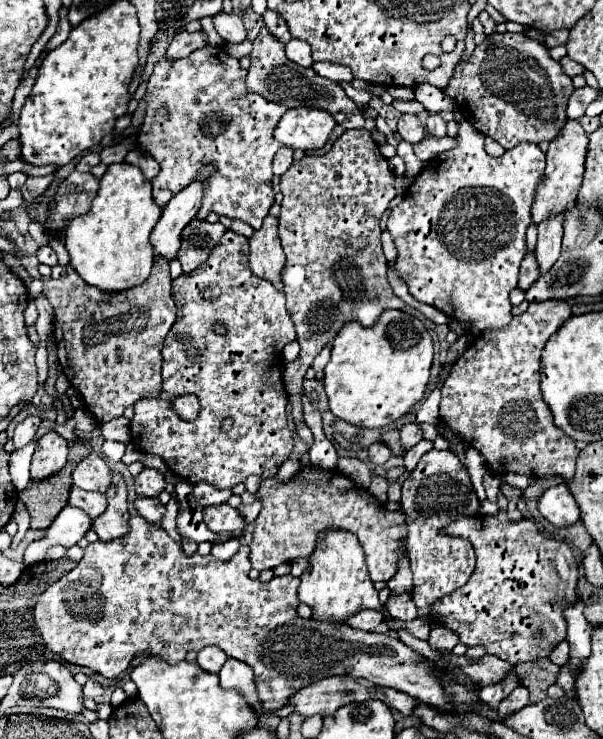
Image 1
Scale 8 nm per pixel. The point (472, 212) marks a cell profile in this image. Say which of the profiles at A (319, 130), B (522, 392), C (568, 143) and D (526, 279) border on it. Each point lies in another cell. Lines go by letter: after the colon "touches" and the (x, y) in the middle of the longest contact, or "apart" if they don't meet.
A: apart
B: touches (495, 329)
C: touches (537, 187)
D: touches (519, 269)

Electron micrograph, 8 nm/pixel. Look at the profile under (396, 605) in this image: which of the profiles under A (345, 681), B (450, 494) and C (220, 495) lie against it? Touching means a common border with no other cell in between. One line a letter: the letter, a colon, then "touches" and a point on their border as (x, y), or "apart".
A: apart
B: touches (414, 604)
C: apart

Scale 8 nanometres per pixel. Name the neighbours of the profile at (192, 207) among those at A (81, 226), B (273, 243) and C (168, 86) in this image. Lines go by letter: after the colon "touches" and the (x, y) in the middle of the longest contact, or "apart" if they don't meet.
A: touches (152, 231)
B: apart
C: touches (192, 180)

